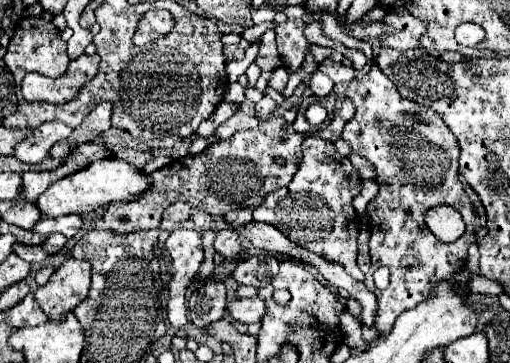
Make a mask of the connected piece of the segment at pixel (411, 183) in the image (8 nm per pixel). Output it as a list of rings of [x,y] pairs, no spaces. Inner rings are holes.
[[[373,64],[371,70],[367,72],[365,78],[355,78],[349,84],[339,84],[335,86],[335,92],[327,98],[321,100],[321,104],[329,110],[329,118],[331,120],[331,110],[337,98],[347,96],[355,102],[355,118],[346,123],[342,132],[342,139],[349,143],[353,148],[353,153],[365,156],[369,162],[373,162],[375,170],[377,170],[377,184],[379,184],[379,196],[369,204],[367,208],[367,218],[371,220],[371,240],[369,240],[369,250],[371,250],[371,268],[365,274],[364,284],[373,294],[377,294],[377,318],[373,322],[373,326],[379,332],[389,332],[393,322],[397,320],[397,316],[403,310],[409,310],[421,302],[425,302],[425,298],[429,298],[429,294],[433,292],[433,286],[451,278],[457,270],[461,270],[465,266],[465,258],[467,258],[467,248],[475,242],[475,232],[479,230],[479,218],[473,212],[471,200],[467,198],[467,194],[463,192],[463,186],[459,182],[459,165],[460,148],[457,139],[453,133],[445,126],[441,118],[437,118],[437,114],[433,114],[433,110],[421,110],[421,106],[417,106],[417,114],[423,118],[435,116],[433,122],[421,124],[421,122],[411,122],[403,116],[405,112],[405,98],[399,94],[399,90],[385,78],[385,74],[381,70],[377,70],[377,66]],[[445,148],[451,148],[451,160],[445,160]],[[417,158],[427,158],[427,168],[423,164],[423,170],[417,168]],[[409,162],[413,162],[413,172],[405,170],[405,166],[409,166]],[[435,204],[449,204],[453,208],[457,208],[461,212],[461,216],[467,222],[467,230],[465,234],[453,242],[453,244],[443,244],[437,238],[433,238],[433,234],[429,232],[429,228],[425,226],[425,212],[435,206]],[[379,266],[389,266],[391,268],[391,282],[385,290],[375,288],[373,284],[374,270]]]

